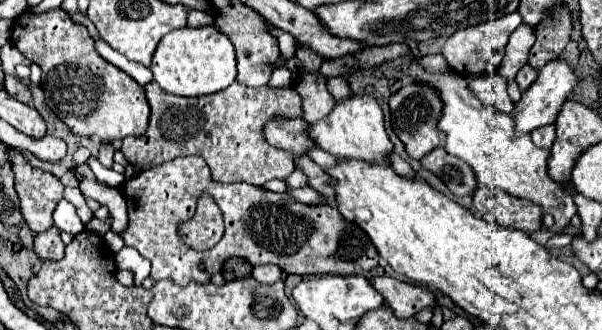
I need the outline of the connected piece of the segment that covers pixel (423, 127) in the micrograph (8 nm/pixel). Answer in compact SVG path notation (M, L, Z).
M405 84L397 94L389 100L391 106L391 122L397 138L405 144L405 150L411 158L421 160L425 154L435 150L437 146L445 144L445 134L437 128L437 122L441 118L441 100L433 88L427 88L423 84Z

